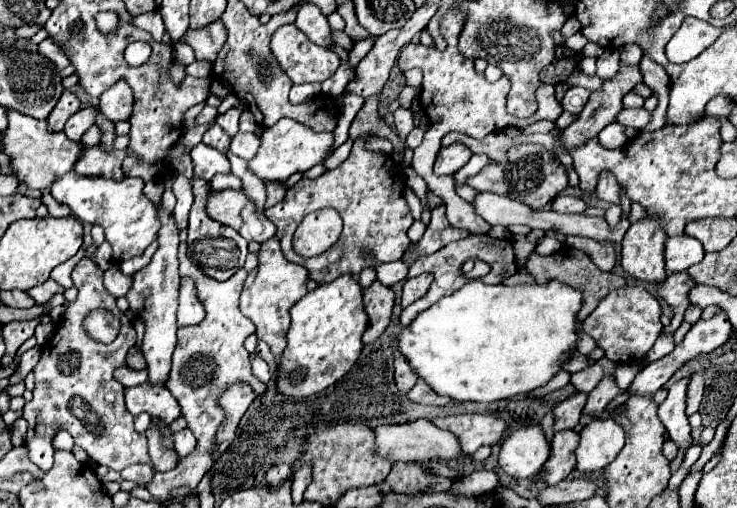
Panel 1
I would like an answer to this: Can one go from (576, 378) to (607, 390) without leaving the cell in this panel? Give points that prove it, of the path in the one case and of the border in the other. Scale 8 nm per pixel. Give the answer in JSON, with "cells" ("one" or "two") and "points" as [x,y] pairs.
{"cells":"two","points":[[588,395],[597,387],[597,383],[605,375],[613,376]]}

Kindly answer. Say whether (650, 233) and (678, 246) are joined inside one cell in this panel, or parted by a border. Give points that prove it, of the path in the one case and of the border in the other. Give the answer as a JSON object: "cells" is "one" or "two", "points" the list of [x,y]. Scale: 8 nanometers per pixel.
{"cells":"two","points":[[668,238],[667,241],[665,241],[664,246],[665,269],[668,274]]}

